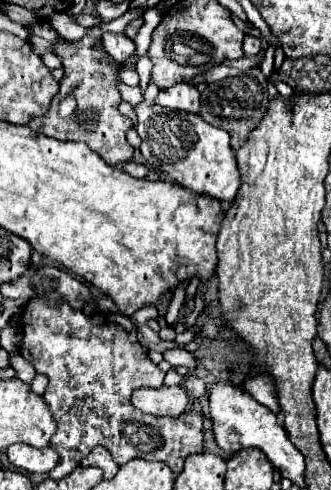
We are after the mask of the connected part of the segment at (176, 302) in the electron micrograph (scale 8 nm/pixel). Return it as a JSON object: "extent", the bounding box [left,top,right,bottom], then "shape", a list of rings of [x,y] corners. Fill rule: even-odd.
{"extent":[165,282,189,326],"shape":[[[185,282],[183,285],[179,286],[174,292],[175,295],[173,295],[169,303],[168,311],[165,317],[168,326],[175,324],[179,318],[178,316],[180,313],[180,309],[183,305],[183,301],[185,298],[185,290],[188,285],[189,283]]]}

